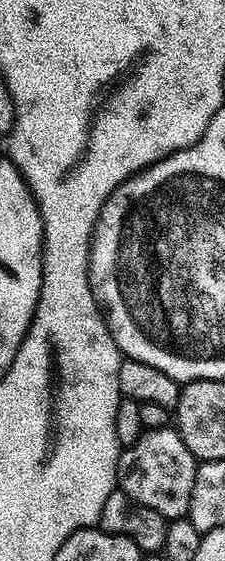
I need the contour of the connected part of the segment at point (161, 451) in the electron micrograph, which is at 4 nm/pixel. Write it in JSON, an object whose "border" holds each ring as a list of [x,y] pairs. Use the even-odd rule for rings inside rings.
{"border":[[[171,427],[146,430],[133,446],[120,452],[117,483],[135,503],[153,508],[164,519],[172,521],[186,516],[198,464],[178,430]]]}

